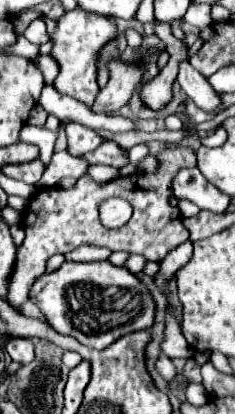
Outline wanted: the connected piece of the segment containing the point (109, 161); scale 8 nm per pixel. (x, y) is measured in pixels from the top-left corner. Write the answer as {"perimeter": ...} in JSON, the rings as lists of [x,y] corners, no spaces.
{"perimeter":[[[108,141],[108,143],[104,143],[100,149],[88,153],[88,163],[90,163],[90,165],[102,163],[102,165],[110,165],[110,167],[122,169],[124,165],[130,163],[130,159],[128,159],[128,155],[122,153],[122,147],[118,147],[116,143]]]}

